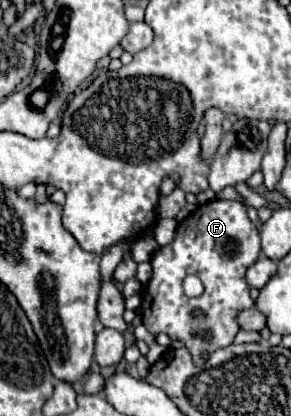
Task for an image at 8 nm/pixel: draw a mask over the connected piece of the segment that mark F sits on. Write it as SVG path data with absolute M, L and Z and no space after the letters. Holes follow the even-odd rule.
M213 200L205 208L195 210L177 226L173 242L161 246L151 258L153 276L143 292L139 310L145 328L151 334L163 332L171 340L183 340L185 344L213 344L213 352L229 346L239 330L235 314L253 306L245 270L259 258L259 254L259 232L247 218L247 208L241 202ZM187 274L201 278L205 292L199 298L185 296L183 280ZM195 308L201 308L205 316L193 318L191 312ZM205 332L211 334L209 340L203 338Z

